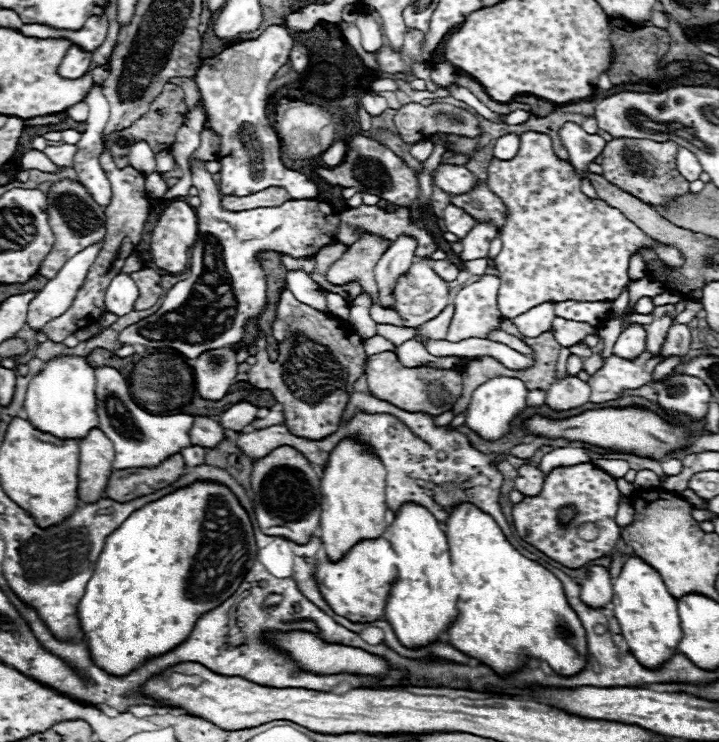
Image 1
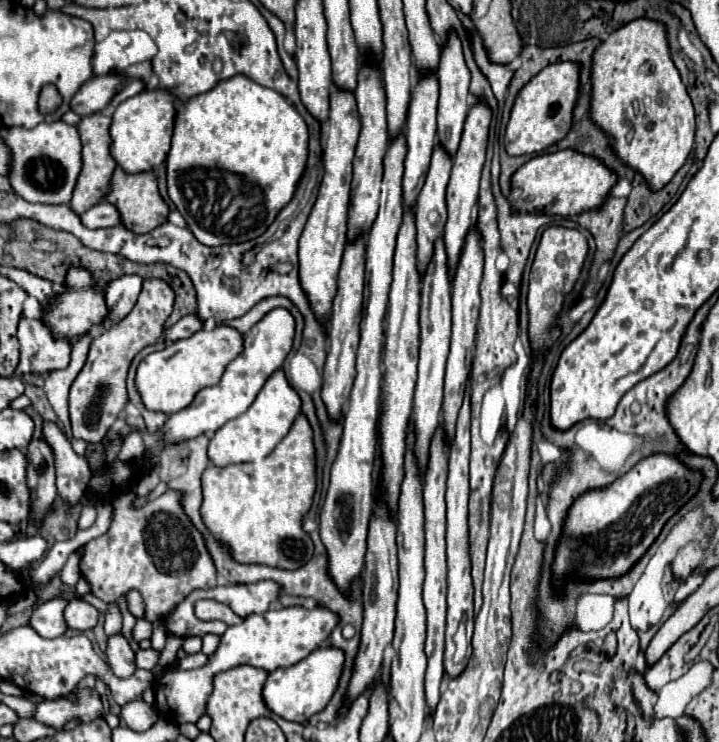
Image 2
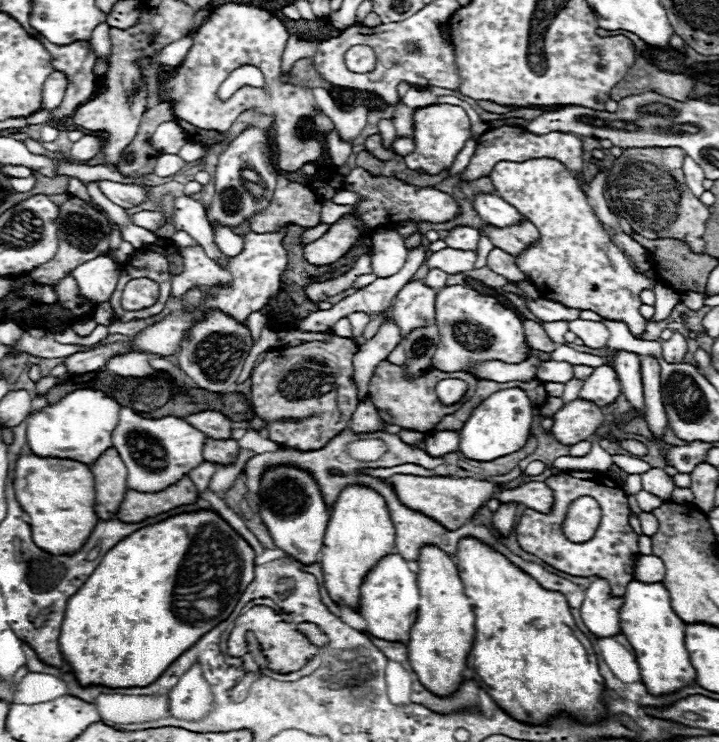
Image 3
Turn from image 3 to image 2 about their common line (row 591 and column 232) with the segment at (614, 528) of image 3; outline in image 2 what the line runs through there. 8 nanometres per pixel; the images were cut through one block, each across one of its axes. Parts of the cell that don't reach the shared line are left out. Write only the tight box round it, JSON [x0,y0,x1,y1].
[196,600,244,626]

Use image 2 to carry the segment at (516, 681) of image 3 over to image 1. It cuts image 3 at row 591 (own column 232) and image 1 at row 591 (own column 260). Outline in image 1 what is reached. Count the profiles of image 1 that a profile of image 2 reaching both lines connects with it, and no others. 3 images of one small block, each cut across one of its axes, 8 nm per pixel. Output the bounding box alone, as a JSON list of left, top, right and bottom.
[444,504,586,676]

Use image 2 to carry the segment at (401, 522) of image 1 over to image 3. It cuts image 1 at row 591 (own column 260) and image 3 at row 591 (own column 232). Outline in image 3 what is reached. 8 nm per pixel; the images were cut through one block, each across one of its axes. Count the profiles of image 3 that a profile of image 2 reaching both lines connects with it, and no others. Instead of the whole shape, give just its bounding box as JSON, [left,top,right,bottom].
[406,546,474,696]

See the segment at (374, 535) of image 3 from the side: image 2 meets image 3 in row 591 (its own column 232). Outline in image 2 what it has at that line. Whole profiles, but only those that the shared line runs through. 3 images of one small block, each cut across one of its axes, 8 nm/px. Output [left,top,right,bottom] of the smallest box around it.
[136,324,244,414]

